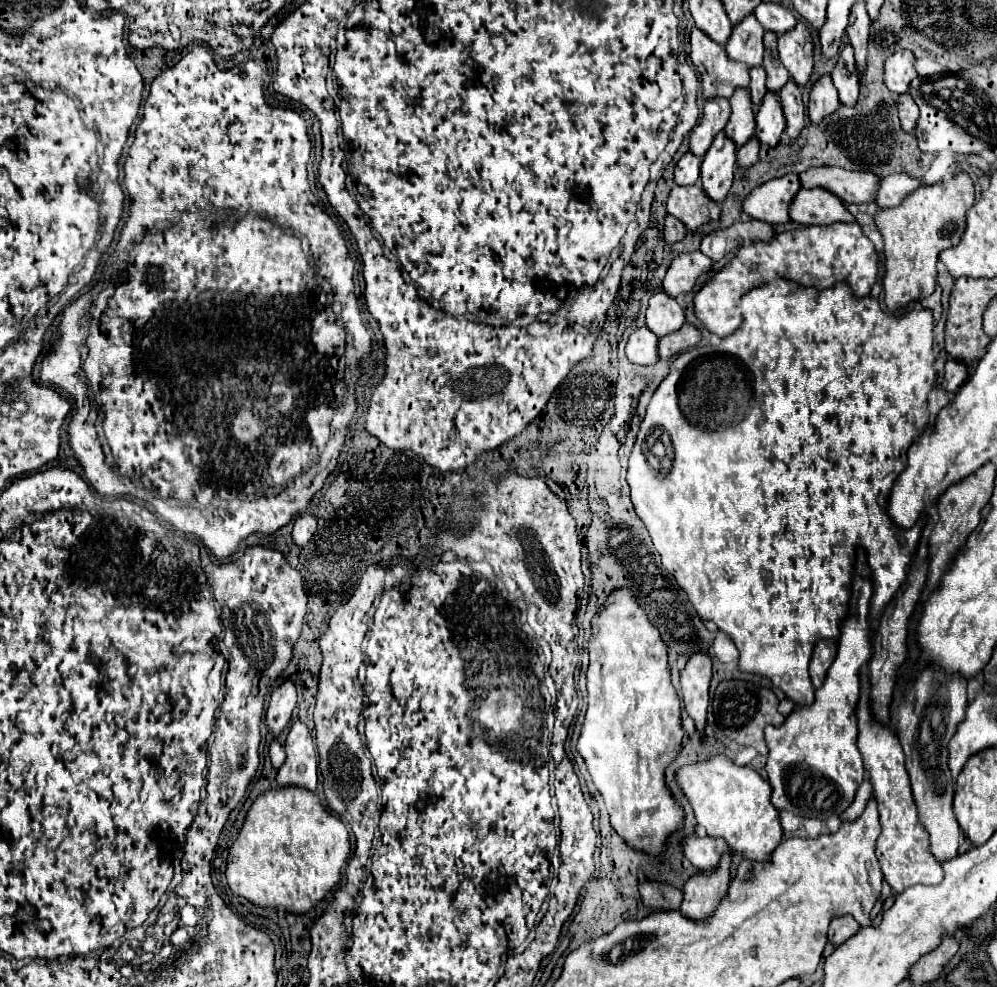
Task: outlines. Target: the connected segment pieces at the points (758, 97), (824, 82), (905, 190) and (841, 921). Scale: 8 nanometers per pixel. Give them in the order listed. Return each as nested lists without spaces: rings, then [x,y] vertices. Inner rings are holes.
[[[763,66],[751,68],[751,84],[749,84],[749,92],[751,92],[751,96],[753,96],[755,108],[759,108],[761,100],[763,100],[763,94],[767,92],[767,86],[765,86],[765,70],[763,70]]]
[[[823,74],[809,92],[809,118],[811,122],[819,122],[823,120],[823,116],[835,112],[835,108],[839,108],[839,96],[837,96],[837,88],[831,82],[829,74]]]
[[[891,174],[891,176],[883,176],[879,178],[879,188],[875,194],[875,204],[883,206],[883,208],[891,208],[897,206],[903,196],[911,194],[915,188],[923,186],[925,182],[915,180],[911,176],[903,176],[903,174]]]
[[[841,914],[835,916],[831,920],[831,928],[829,928],[829,942],[839,946],[845,940],[849,940],[853,934],[859,932],[859,924],[855,922],[855,918],[851,914]]]

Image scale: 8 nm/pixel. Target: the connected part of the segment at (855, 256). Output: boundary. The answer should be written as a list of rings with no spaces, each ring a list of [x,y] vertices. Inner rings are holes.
[[[835,222],[829,226],[805,226],[777,234],[769,242],[751,242],[741,246],[735,258],[709,278],[693,298],[693,312],[699,322],[717,336],[729,336],[743,322],[737,312],[739,298],[755,286],[775,278],[789,278],[803,286],[831,288],[835,282],[847,282],[853,294],[869,296],[877,280],[877,252],[857,222]]]

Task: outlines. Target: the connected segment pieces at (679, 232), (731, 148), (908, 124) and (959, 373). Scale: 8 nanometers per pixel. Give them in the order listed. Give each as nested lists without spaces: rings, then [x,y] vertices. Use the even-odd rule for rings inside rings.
[[[667,216],[665,218],[665,230],[663,230],[665,242],[673,244],[673,242],[683,240],[685,238],[685,232],[687,232],[687,228],[685,228],[685,224],[681,220],[677,220],[675,216]]]
[[[719,132],[719,136],[715,136],[711,148],[703,156],[701,186],[715,202],[723,202],[731,188],[733,170],[737,162],[735,152],[735,142],[725,132]]]
[[[899,94],[897,96],[897,108],[899,108],[899,120],[901,120],[901,128],[903,132],[913,132],[915,124],[917,124],[917,118],[919,118],[919,112],[917,112],[917,104],[913,102],[911,94]]]
[[[947,360],[945,364],[945,382],[943,388],[947,392],[957,392],[957,388],[967,380],[967,368],[957,360]]]

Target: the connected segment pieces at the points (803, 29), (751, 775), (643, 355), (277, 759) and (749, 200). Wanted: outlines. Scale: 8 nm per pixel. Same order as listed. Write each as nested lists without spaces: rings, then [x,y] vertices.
[[[803,20],[779,36],[779,58],[799,86],[809,82],[813,70],[813,40]]]
[[[715,754],[707,760],[683,766],[675,772],[675,780],[677,786],[681,788],[681,792],[687,796],[693,812],[695,812],[695,820],[699,826],[705,828],[705,832],[709,836],[685,836],[681,840],[683,846],[683,854],[685,858],[699,870],[707,870],[707,868],[715,868],[715,862],[719,862],[719,858],[723,856],[723,852],[727,852],[729,848],[733,852],[743,854],[745,858],[751,860],[769,860],[771,852],[777,848],[777,844],[783,840],[783,828],[779,824],[779,816],[777,810],[771,804],[771,786],[767,780],[763,780],[751,766],[737,766],[735,762],[731,762],[725,754]]]
[[[641,326],[635,332],[631,332],[627,346],[625,346],[625,354],[627,354],[629,362],[649,366],[659,360],[657,352],[655,352],[655,344],[657,344],[657,338],[645,326]]]
[[[273,740],[271,746],[269,746],[269,758],[271,758],[271,764],[273,764],[275,768],[279,768],[279,766],[283,764],[283,756],[285,756],[283,746],[281,746],[277,740]]]
[[[795,174],[771,178],[747,194],[741,210],[753,220],[767,224],[785,224],[789,222],[789,204],[799,188],[801,184]]]

